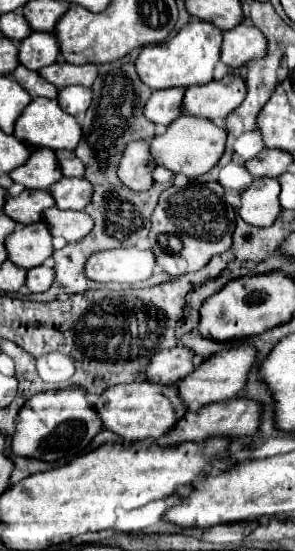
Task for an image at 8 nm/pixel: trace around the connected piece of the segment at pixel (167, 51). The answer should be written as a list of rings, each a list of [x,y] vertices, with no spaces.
[[[190,19],[172,39],[156,45],[148,45],[140,51],[136,59],[136,73],[144,85],[150,89],[168,89],[168,87],[192,87],[210,83],[214,77],[214,67],[220,61],[222,31],[212,23]]]

